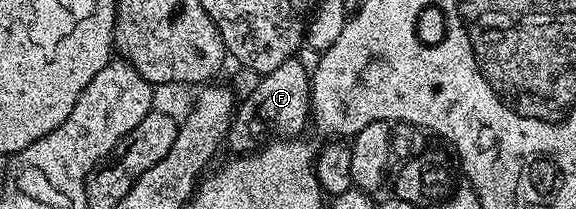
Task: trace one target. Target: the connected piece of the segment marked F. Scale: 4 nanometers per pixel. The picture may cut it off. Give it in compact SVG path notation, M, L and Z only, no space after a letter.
M293 58L282 62L282 66L275 67L269 73L261 75L256 81L256 89L245 100L239 101L232 118L232 125L228 131L227 147L233 148L233 153L247 154L255 152L261 147L264 136L264 124L277 124L283 135L296 138L310 120L310 93L312 82L309 65L304 65L300 58Z

